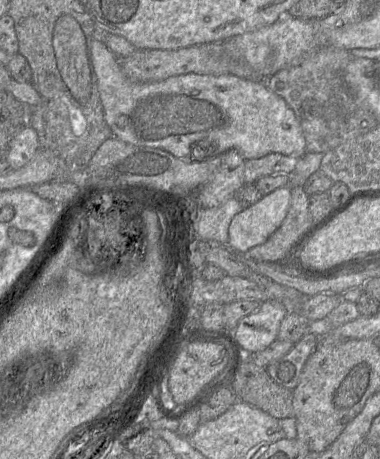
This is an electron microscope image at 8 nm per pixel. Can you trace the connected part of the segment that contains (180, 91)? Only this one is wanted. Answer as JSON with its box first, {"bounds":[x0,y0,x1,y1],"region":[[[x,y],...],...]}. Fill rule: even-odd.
{"bounds":[94,39,306,160],"region":[[[100,39],[100,55],[98,55],[94,63],[94,71],[97,78],[97,87],[102,102],[104,117],[106,123],[110,126],[112,135],[119,140],[139,146],[163,149],[173,156],[180,159],[192,159],[192,148],[197,144],[198,148],[206,152],[206,159],[221,155],[229,150],[237,150],[241,153],[245,160],[261,158],[270,153],[279,153],[286,156],[302,157],[306,150],[306,140],[302,132],[299,120],[294,114],[293,110],[287,105],[283,98],[274,94],[267,87],[264,80],[253,80],[242,78],[233,74],[223,75],[203,75],[196,73],[188,73],[178,76],[172,76],[165,80],[147,83],[135,83],[131,81],[122,71],[119,58],[112,53],[105,43]]]}

